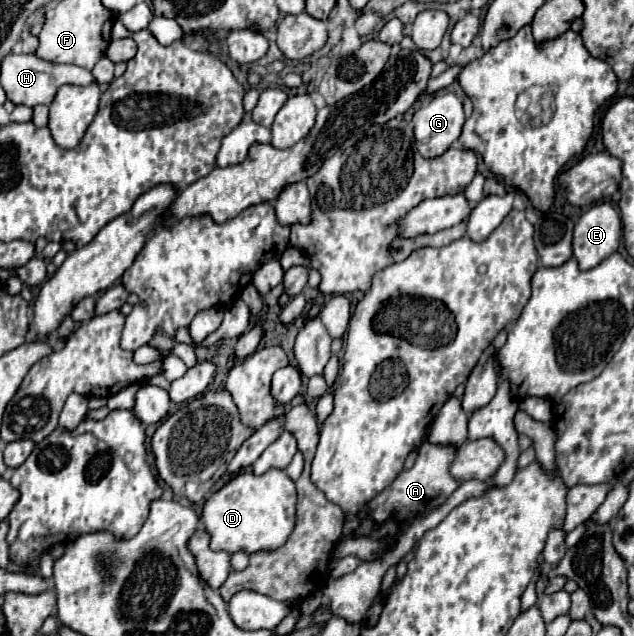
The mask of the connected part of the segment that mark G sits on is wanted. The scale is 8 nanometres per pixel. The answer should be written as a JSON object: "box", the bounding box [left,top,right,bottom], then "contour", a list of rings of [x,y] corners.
{"box":[412,93,464,159],"contour":[[[436,93],[426,105],[416,109],[412,122],[414,123],[414,135],[416,135],[418,153],[422,157],[426,157],[426,159],[440,157],[460,137],[460,131],[462,131],[462,125],[464,125],[462,101],[454,93]]]}

